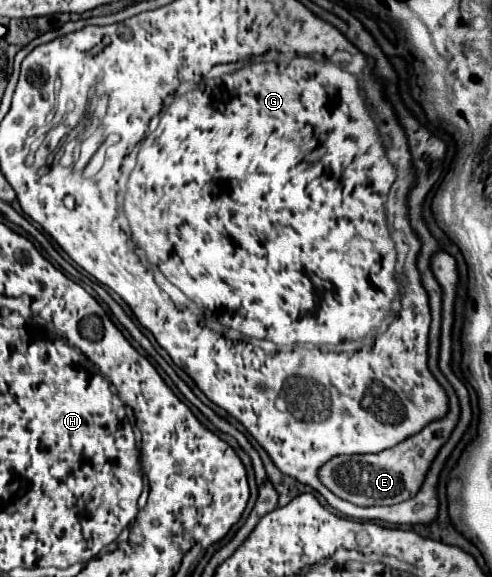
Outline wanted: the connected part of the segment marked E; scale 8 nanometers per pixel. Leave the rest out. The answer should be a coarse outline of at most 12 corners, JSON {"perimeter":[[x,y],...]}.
{"perimeter":[[451,383],[447,417],[393,449],[333,457],[319,471],[361,507],[409,501],[461,415]]}

